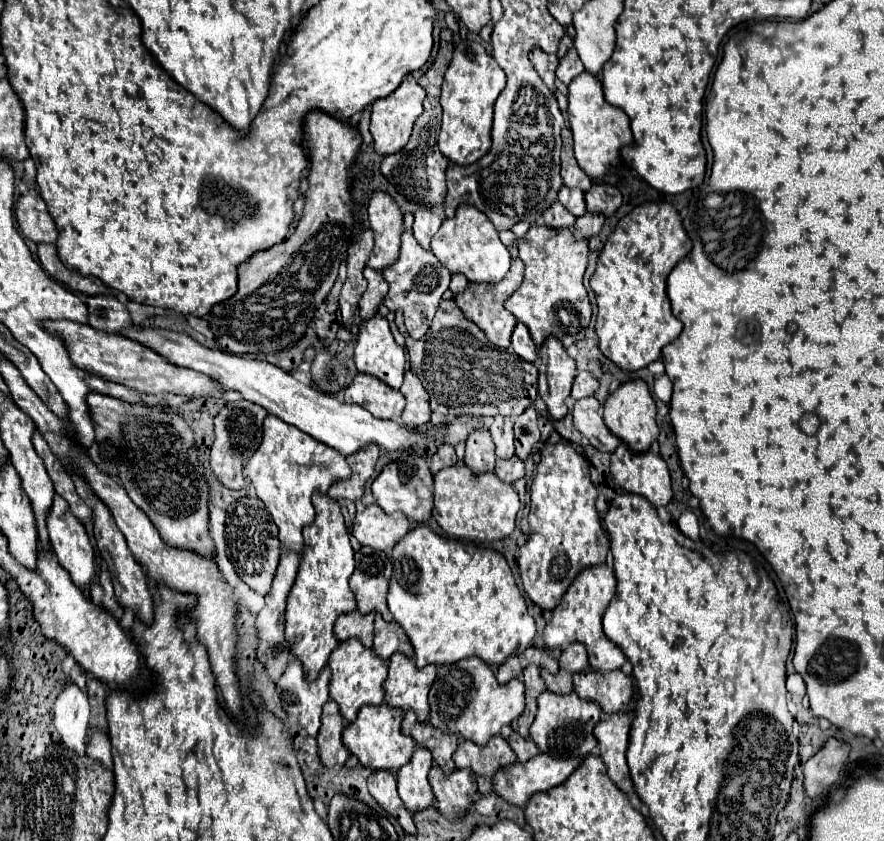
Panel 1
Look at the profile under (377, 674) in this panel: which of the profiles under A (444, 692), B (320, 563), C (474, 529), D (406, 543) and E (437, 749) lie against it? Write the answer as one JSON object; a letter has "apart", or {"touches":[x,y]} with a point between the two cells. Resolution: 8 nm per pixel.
{"A":"apart","B":{"touches":[331,652]},"C":"apart","D":"apart","E":"apart"}

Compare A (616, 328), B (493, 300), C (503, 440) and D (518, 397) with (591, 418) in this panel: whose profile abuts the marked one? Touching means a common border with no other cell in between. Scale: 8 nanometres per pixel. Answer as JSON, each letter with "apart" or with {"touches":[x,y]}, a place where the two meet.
{"A":"apart","B":"apart","C":"apart","D":"apart"}

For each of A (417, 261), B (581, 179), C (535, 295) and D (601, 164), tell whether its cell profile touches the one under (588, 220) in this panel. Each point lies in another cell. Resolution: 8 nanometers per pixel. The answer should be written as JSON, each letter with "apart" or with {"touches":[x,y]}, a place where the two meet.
{"A":"apart","B":"apart","C":{"touches":[577,238]},"D":"apart"}

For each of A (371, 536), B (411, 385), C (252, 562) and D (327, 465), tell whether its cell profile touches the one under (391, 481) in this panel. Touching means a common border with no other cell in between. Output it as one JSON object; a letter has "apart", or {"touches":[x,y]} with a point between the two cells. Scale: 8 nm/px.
{"A":{"touches":[393,512]},"B":"apart","C":"apart","D":"apart"}

